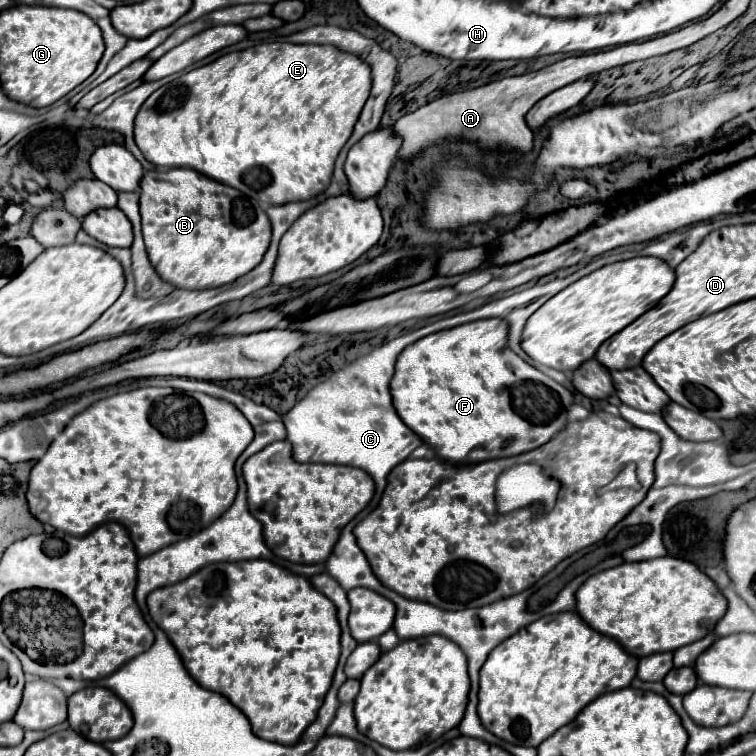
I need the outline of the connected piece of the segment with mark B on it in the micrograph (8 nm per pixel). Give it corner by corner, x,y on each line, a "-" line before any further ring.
177,167
169,171
147,171
141,179
141,219
143,219
143,239
149,253
149,261
161,277
181,289
205,289
221,287
233,283
233,279
245,275
255,265
261,263
269,241
271,223
257,201
245,197
241,191
209,179
193,169

